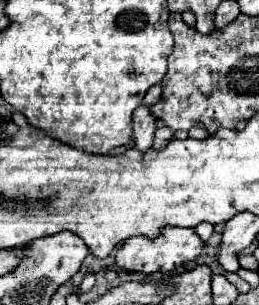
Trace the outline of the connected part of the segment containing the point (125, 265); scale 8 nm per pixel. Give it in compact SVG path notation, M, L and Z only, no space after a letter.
M164 226L162 232L156 238L148 238L148 236L134 236L128 238L118 250L116 250L116 264L122 270L128 272L142 272L142 274L154 274L154 272L162 272L168 274L174 268L178 268L180 264L188 262L188 260L196 260L198 254L202 252L204 242L202 238L196 234L194 228L180 228L180 226Z

